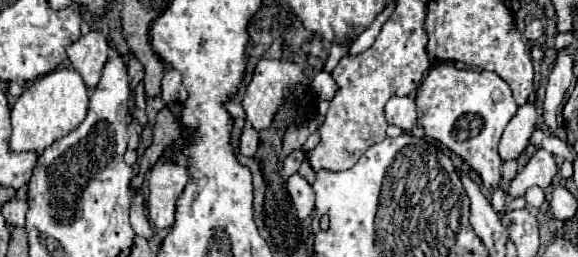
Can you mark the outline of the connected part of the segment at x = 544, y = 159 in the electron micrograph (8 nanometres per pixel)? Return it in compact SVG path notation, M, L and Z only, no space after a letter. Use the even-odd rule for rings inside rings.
M538 150L536 156L530 158L530 162L524 166L524 170L518 172L518 176L510 182L508 194L512 198L524 196L526 188L530 188L534 184L540 188L548 188L548 184L552 182L556 172L558 172L558 166L556 166L554 156L546 150Z

